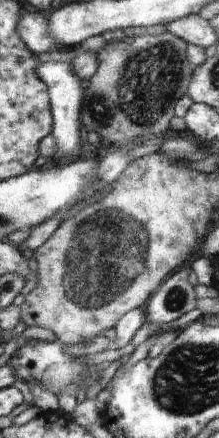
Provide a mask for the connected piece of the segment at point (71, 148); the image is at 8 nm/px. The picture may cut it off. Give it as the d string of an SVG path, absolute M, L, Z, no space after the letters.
M43 62L36 69L43 83L49 88L50 110L53 112L53 136L57 140L59 151L56 154L61 162L76 159L81 155L80 142L80 113L84 90L81 79L78 78L71 62Z

